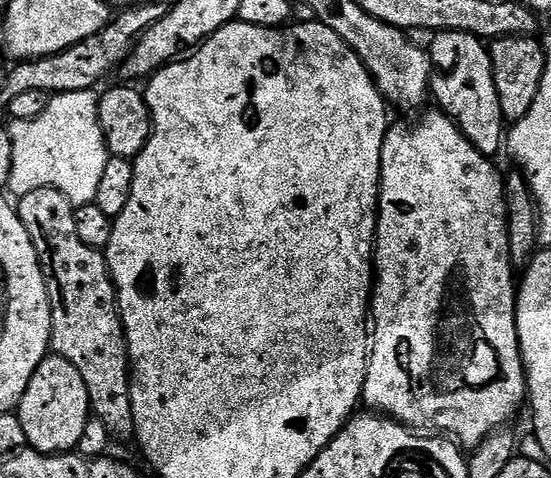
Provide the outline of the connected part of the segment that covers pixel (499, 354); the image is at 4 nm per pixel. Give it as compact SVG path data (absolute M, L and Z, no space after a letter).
M435 111L436 113L428 113L425 117L417 119L413 125L396 125L393 124L389 128L383 147L383 165L380 168L380 207L378 210L378 222L376 229L376 239L374 242L374 288L372 290L372 304L370 306L370 317L374 322L374 336L370 341L370 356L368 358L368 375L364 384L363 404L369 405L369 410L375 411L377 414L383 415L391 420L399 421L402 425L409 427L420 427L416 425L429 425L429 430L440 431L436 429L445 429L448 433L453 433L455 440L464 447L479 447L490 434L503 430L504 425L516 412L520 409L520 404L526 401L526 374L524 372L524 359L520 356L520 340L518 339L518 331L516 330L516 295L518 292L517 282L512 282L512 268L514 262L512 253L508 249L508 206L504 199L504 182L505 178L500 177L498 170L492 166L493 162L484 154L480 153L474 143L470 143L470 139L466 139L466 135L462 135L462 131L457 127L456 122L443 111Z

